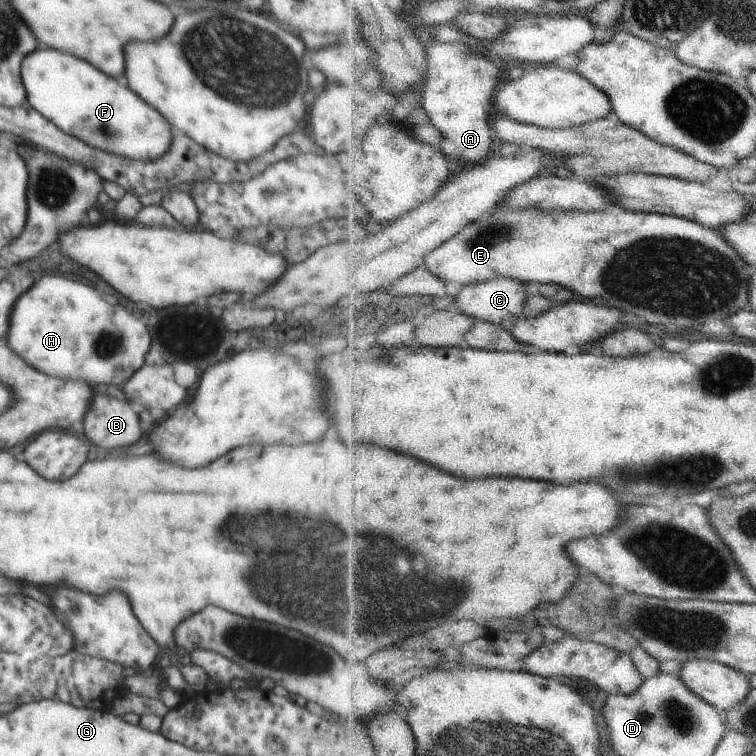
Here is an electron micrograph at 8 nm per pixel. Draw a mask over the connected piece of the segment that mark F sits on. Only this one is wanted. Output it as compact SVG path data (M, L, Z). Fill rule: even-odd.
M40 46L22 60L20 76L26 89L27 106L62 132L94 148L130 160L156 160L172 146L174 130L170 122L128 86L116 84L114 78L102 74L86 60Z

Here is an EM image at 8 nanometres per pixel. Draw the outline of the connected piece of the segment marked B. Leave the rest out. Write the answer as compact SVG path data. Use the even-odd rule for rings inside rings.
M104 393L94 395L82 422L83 437L88 436L102 448L130 446L142 436L137 408L126 399L118 400Z

